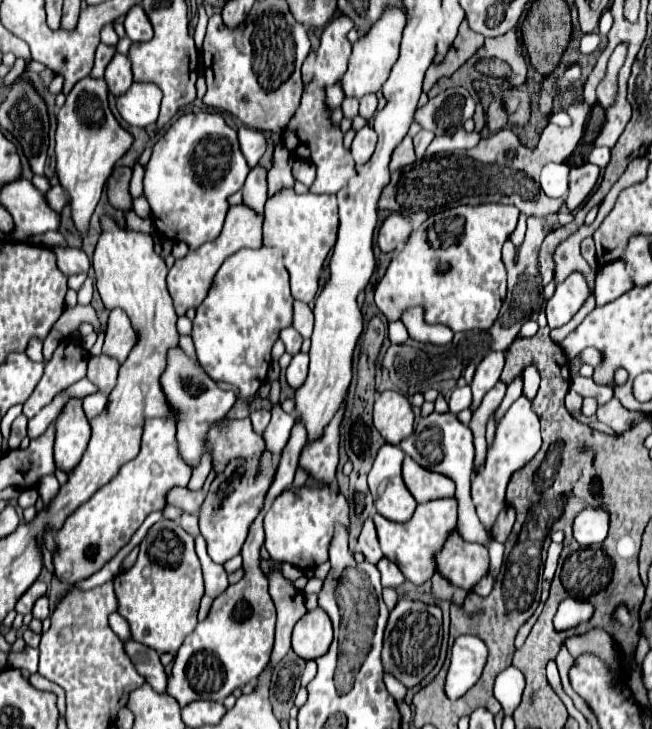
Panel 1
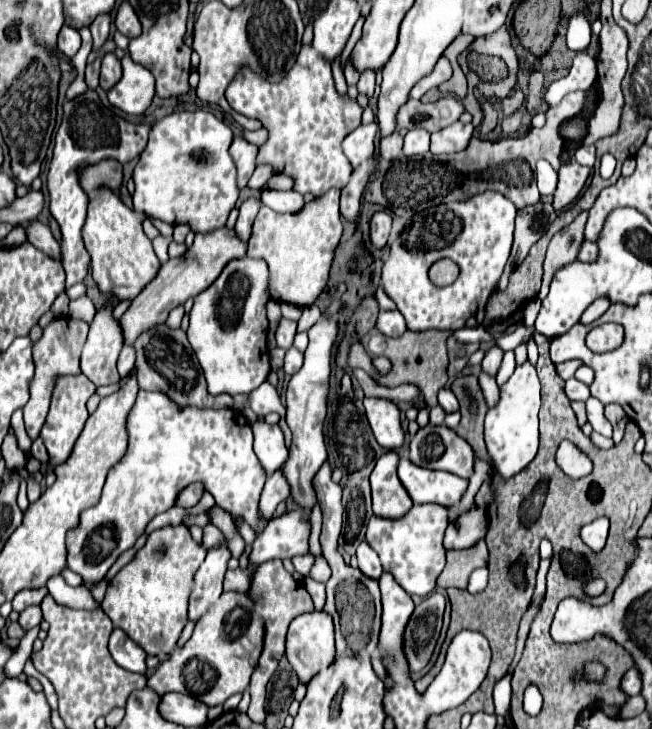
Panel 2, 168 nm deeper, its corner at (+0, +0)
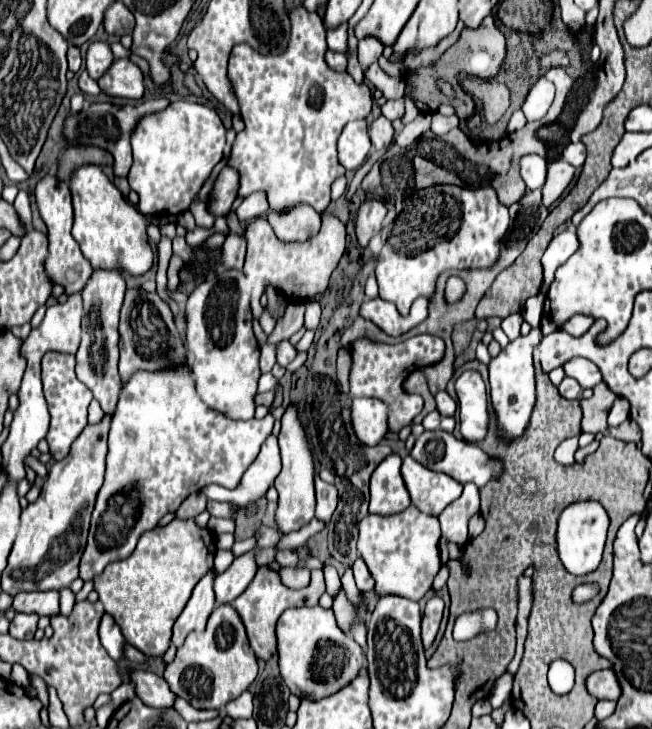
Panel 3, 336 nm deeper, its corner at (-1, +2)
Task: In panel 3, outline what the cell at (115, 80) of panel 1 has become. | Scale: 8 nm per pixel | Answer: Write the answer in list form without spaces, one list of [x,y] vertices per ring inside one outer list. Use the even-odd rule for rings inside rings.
[[[94,42],[86,54],[86,68],[94,80],[98,80],[112,66],[114,54],[106,42]]]

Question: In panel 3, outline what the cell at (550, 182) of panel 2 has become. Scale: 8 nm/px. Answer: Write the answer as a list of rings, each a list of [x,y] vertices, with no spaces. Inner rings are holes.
[[[528,154],[520,160],[520,174],[522,174],[528,190],[542,188],[542,184],[546,182],[546,172],[548,172],[548,162],[542,156]]]

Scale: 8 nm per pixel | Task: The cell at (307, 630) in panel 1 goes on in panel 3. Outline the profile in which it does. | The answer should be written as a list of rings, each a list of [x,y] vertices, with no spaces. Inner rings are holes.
[[[304,606],[286,610],[276,626],[278,636],[278,656],[280,656],[280,674],[288,688],[310,700],[320,700],[322,696],[330,696],[344,688],[358,676],[358,668],[362,668],[362,648],[342,636],[334,620],[334,612],[322,606]]]

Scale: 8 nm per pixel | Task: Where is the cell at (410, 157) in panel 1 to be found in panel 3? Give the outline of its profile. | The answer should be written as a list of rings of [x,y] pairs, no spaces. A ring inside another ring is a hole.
[[[380,116],[378,120],[374,120],[374,122],[368,126],[368,132],[370,132],[372,146],[374,146],[376,150],[386,150],[386,148],[390,148],[392,142],[394,142],[392,122],[386,120],[384,116]]]

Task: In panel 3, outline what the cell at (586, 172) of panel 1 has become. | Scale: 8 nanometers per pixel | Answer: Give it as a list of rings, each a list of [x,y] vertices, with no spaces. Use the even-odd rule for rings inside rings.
[[[554,160],[548,164],[548,178],[542,188],[542,204],[552,206],[556,200],[562,198],[570,182],[574,180],[576,168],[570,166],[566,160]]]

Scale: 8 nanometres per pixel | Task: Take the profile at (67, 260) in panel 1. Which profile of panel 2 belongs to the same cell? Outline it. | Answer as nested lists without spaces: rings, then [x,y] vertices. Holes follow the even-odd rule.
[[[29,220],[29,222],[25,224],[25,230],[27,230],[27,240],[29,240],[33,246],[37,246],[37,248],[39,248],[41,252],[45,252],[47,256],[59,260],[59,254],[61,254],[59,242],[53,238],[51,230],[49,230],[45,224],[41,224],[39,220]]]

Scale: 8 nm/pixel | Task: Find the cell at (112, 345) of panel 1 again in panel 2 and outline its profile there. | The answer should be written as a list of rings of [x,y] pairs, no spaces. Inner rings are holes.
[[[221,228],[221,230],[211,230],[209,234],[195,234],[193,246],[183,256],[161,264],[153,282],[149,282],[149,286],[141,290],[141,294],[133,300],[131,308],[123,314],[121,328],[123,328],[125,344],[131,344],[143,330],[163,324],[173,306],[183,304],[187,298],[195,298],[199,292],[211,286],[221,274],[223,266],[227,266],[227,262],[235,258],[243,258],[245,250],[247,250],[247,244],[237,238],[235,230]]]

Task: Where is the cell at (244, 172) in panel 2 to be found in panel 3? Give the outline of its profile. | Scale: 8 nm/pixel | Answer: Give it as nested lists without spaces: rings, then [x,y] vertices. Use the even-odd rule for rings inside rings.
[[[224,166],[214,182],[214,202],[210,204],[210,212],[214,216],[226,216],[232,208],[232,202],[238,196],[238,188],[240,188],[240,180],[238,180],[238,170]]]

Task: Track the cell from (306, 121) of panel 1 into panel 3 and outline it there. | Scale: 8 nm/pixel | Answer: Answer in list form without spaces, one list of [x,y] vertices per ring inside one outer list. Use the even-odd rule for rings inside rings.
[[[302,6],[302,8],[294,10],[290,18],[292,18],[290,48],[288,48],[288,52],[284,52],[282,56],[262,56],[262,54],[258,54],[254,48],[250,48],[248,44],[238,44],[238,46],[232,48],[230,64],[228,64],[228,78],[230,78],[230,84],[232,84],[232,92],[234,92],[236,98],[238,98],[240,112],[242,112],[242,120],[244,120],[246,128],[244,128],[244,132],[236,134],[236,140],[234,140],[234,146],[232,146],[232,154],[230,154],[228,164],[234,166],[234,168],[238,168],[238,172],[240,172],[240,190],[238,190],[238,192],[240,192],[240,196],[244,196],[244,198],[246,198],[248,194],[252,194],[254,190],[266,190],[270,208],[282,210],[282,208],[286,208],[286,206],[290,206],[290,204],[296,204],[296,202],[308,202],[308,204],[310,204],[312,208],[316,208],[318,212],[324,212],[326,206],[330,204],[330,186],[332,186],[332,182],[334,182],[336,178],[344,176],[344,172],[346,172],[344,166],[338,162],[336,140],[338,140],[342,128],[344,128],[348,122],[366,118],[366,116],[370,114],[370,110],[372,110],[372,100],[374,100],[374,98],[372,98],[372,94],[370,94],[370,90],[368,90],[366,84],[356,84],[350,74],[340,74],[340,72],[334,72],[332,68],[328,68],[328,64],[326,64],[326,60],[324,60],[324,54],[326,54],[326,50],[328,50],[328,48],[326,48],[326,28],[324,28],[322,18],[320,18],[318,14],[306,12],[306,8]],[[312,92],[320,92],[322,104],[314,106],[314,104],[310,102],[310,94],[312,94]]]

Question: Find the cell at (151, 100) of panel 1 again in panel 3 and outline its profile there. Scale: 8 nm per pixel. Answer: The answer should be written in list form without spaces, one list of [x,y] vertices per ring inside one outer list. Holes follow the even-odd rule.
[[[128,58],[114,60],[110,70],[98,80],[100,88],[108,96],[140,100],[144,96],[144,74]]]

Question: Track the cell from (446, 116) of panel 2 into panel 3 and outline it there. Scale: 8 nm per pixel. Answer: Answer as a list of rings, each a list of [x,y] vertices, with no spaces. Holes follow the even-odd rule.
[[[388,100],[384,106],[382,106],[382,114],[388,118],[388,120],[398,120],[404,116],[404,104],[402,100]]]

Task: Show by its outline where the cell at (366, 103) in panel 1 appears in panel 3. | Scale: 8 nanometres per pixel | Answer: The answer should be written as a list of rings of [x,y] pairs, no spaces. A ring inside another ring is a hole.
[[[366,38],[366,40],[358,42],[358,62],[362,66],[362,72],[366,72],[370,64],[378,62],[378,58],[382,56],[382,50],[384,50],[384,46],[374,38]]]

